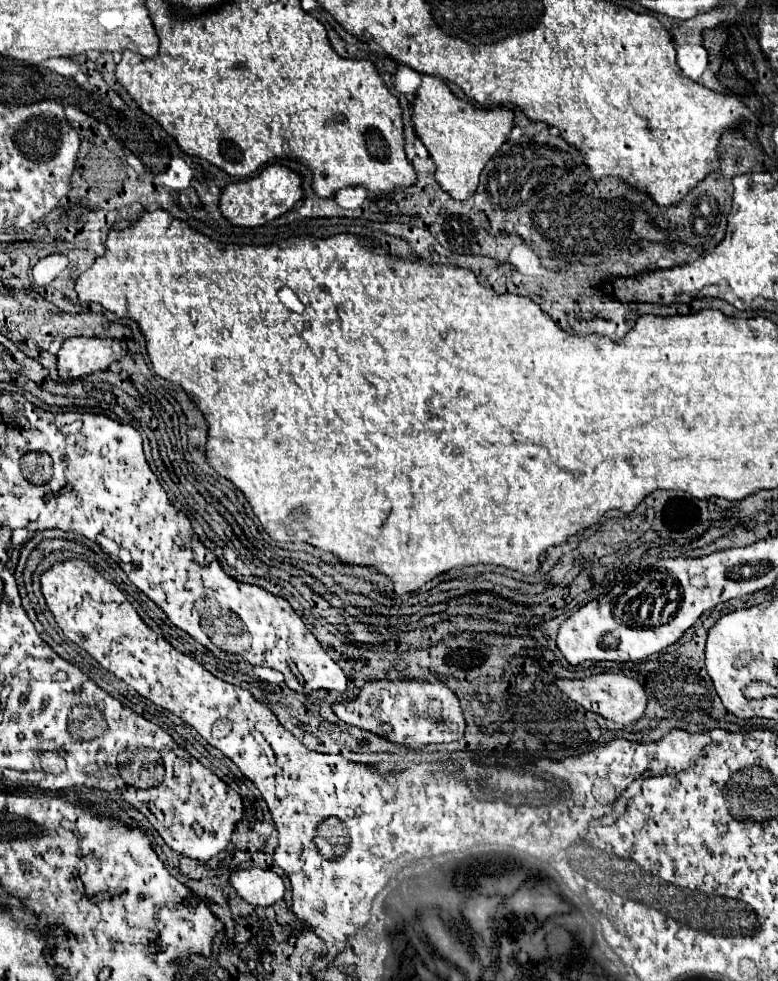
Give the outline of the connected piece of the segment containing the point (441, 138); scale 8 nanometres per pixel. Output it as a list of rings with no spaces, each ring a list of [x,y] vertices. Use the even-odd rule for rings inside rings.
[[[422,76],[422,84],[416,90],[412,102],[412,122],[416,136],[428,148],[432,160],[436,162],[438,184],[454,198],[468,200],[478,188],[478,176],[494,152],[504,144],[508,132],[512,130],[512,112],[504,106],[496,108],[476,108],[468,102],[458,100],[442,78]]]

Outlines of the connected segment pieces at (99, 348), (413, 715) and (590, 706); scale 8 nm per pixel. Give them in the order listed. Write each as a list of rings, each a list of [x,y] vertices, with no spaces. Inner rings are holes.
[[[68,338],[58,352],[58,374],[64,380],[76,380],[86,374],[108,370],[108,366],[126,354],[124,340],[110,338]]]
[[[416,680],[366,682],[356,700],[348,704],[334,704],[332,710],[342,722],[378,734],[394,744],[408,746],[410,750],[422,750],[428,744],[460,740],[466,728],[456,694],[442,682],[436,684]]]
[[[598,674],[592,676],[588,682],[584,680],[558,680],[560,690],[570,696],[574,702],[582,704],[586,710],[596,712],[600,716],[604,716],[606,720],[618,722],[618,724],[626,724],[632,726],[636,720],[640,720],[644,716],[648,698],[644,688],[640,686],[640,682],[636,682],[632,676],[624,676],[624,674]]]

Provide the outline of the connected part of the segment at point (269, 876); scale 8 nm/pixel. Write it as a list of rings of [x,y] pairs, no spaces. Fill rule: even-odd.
[[[248,868],[232,874],[232,886],[252,906],[270,906],[284,896],[284,882],[272,870]]]

